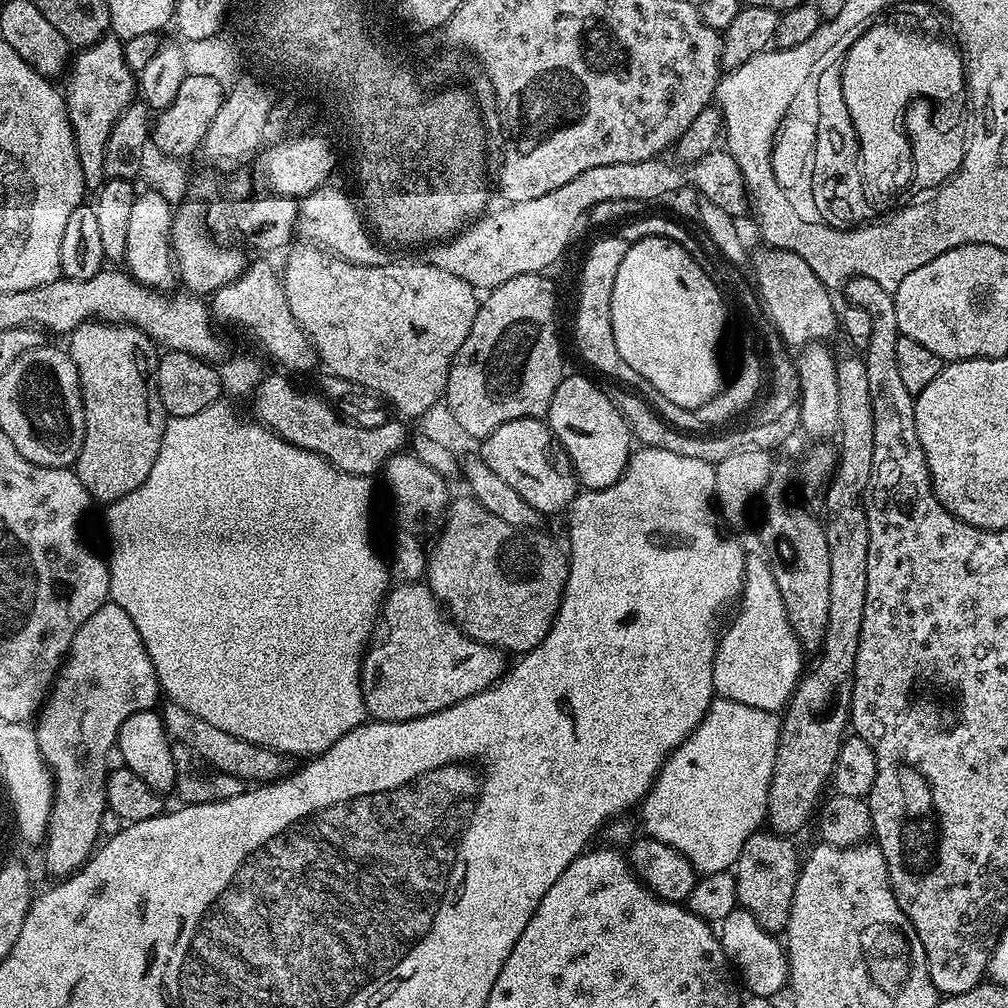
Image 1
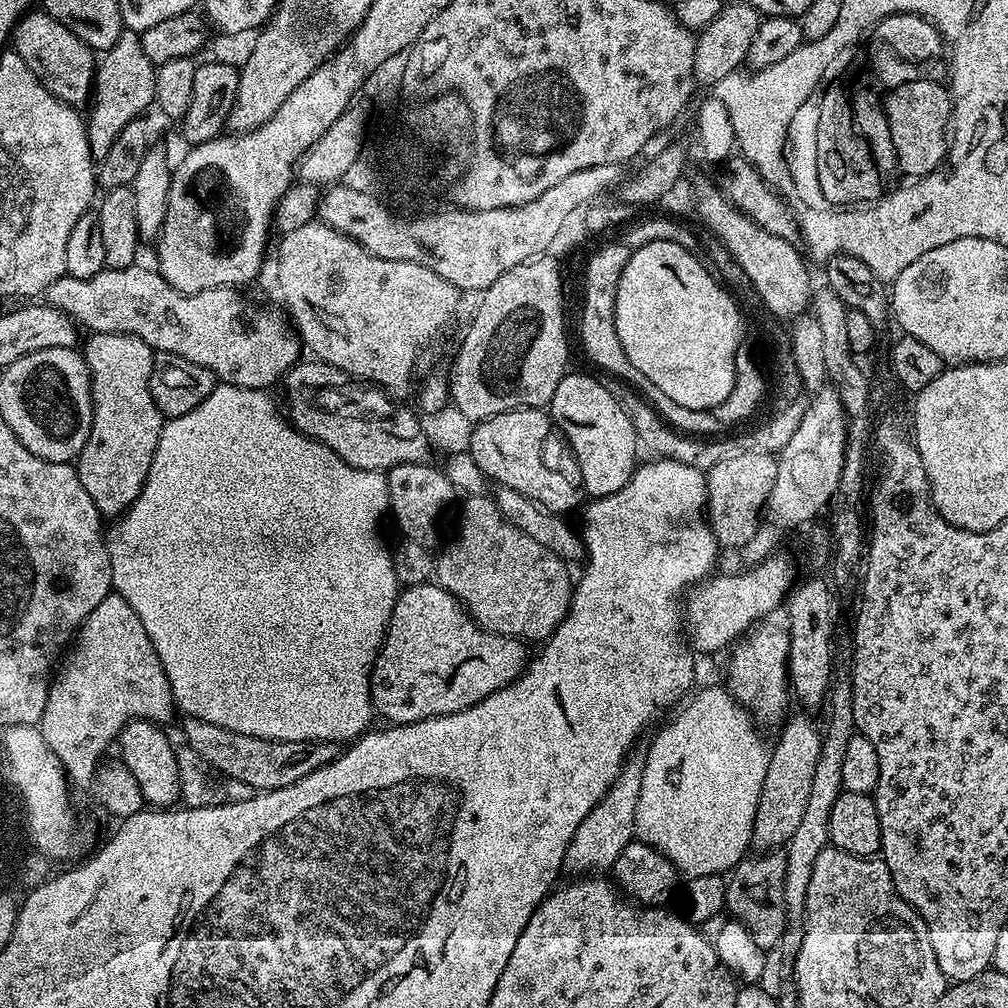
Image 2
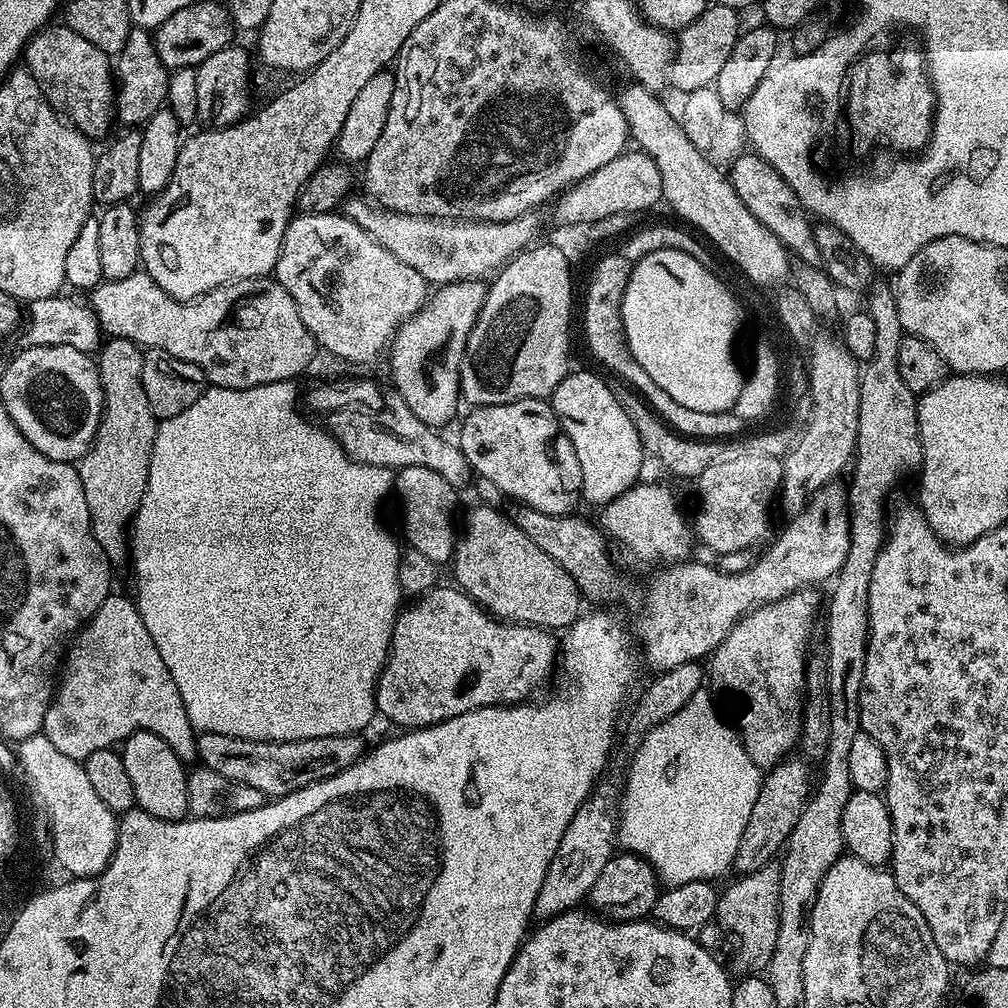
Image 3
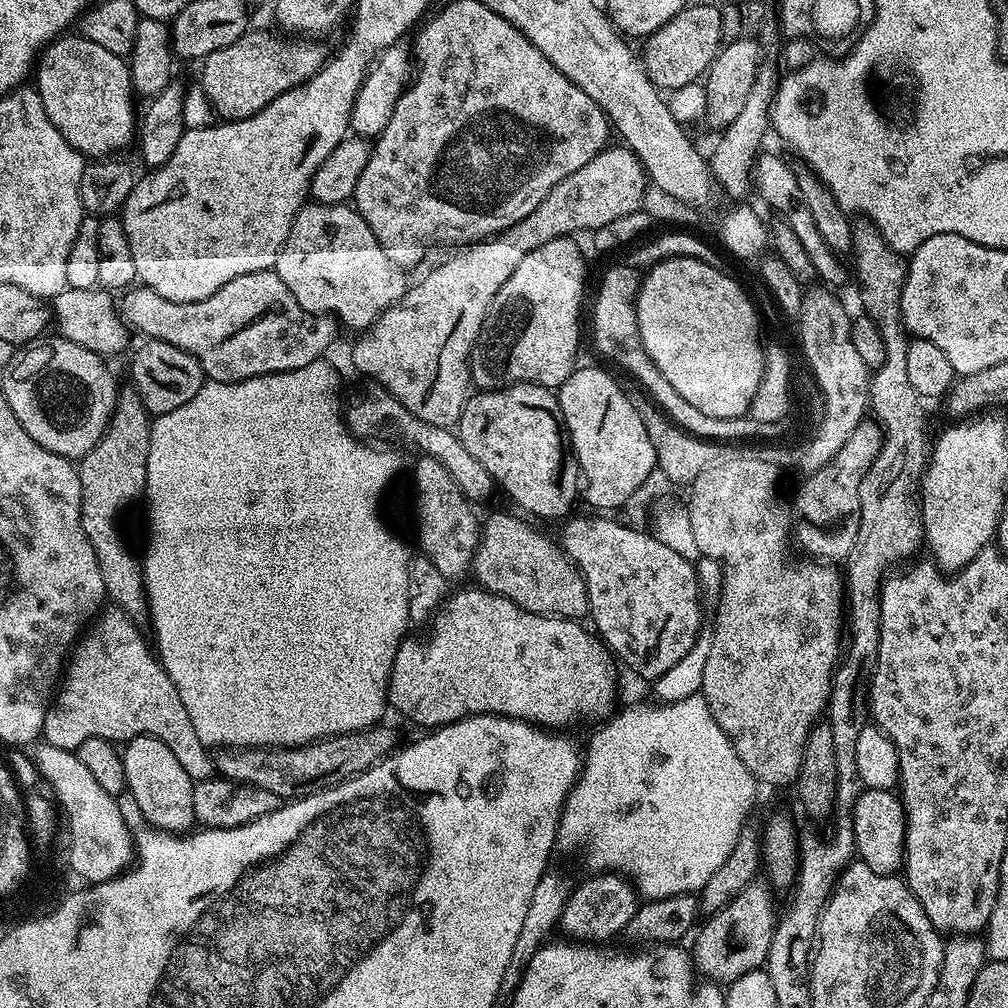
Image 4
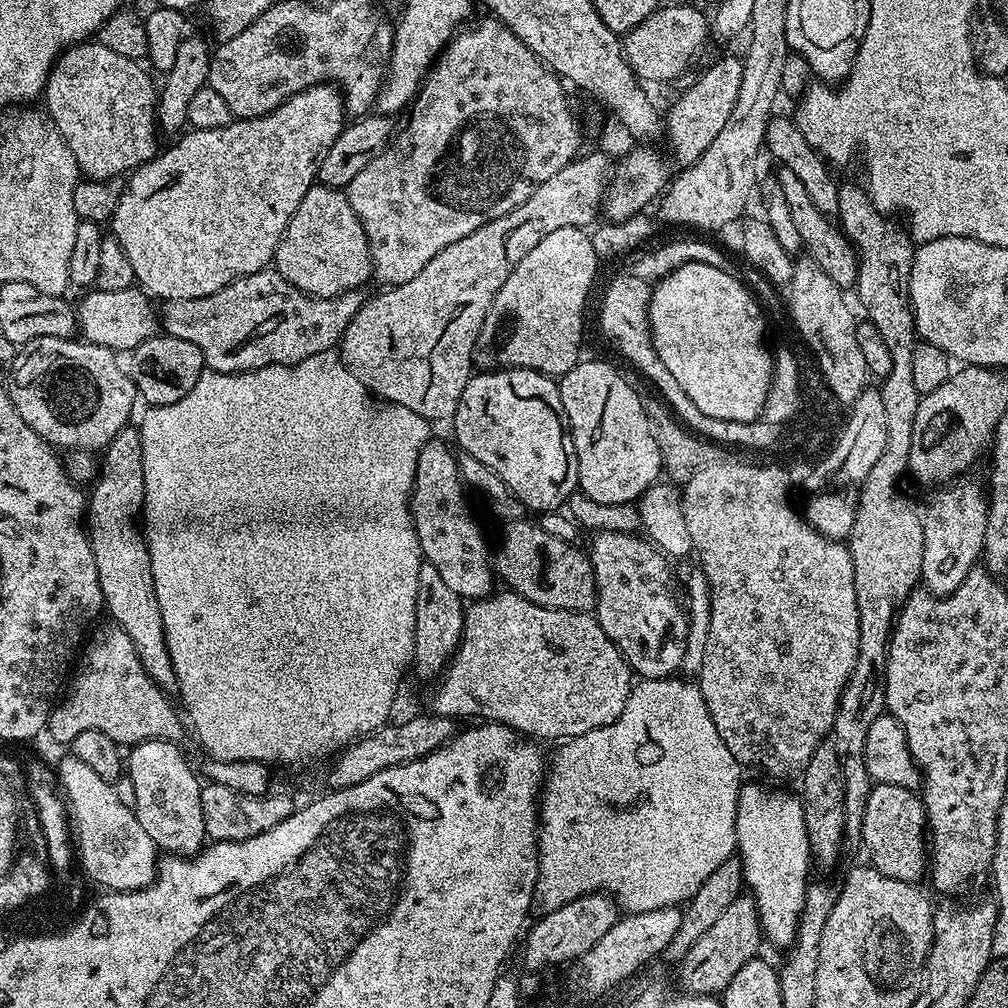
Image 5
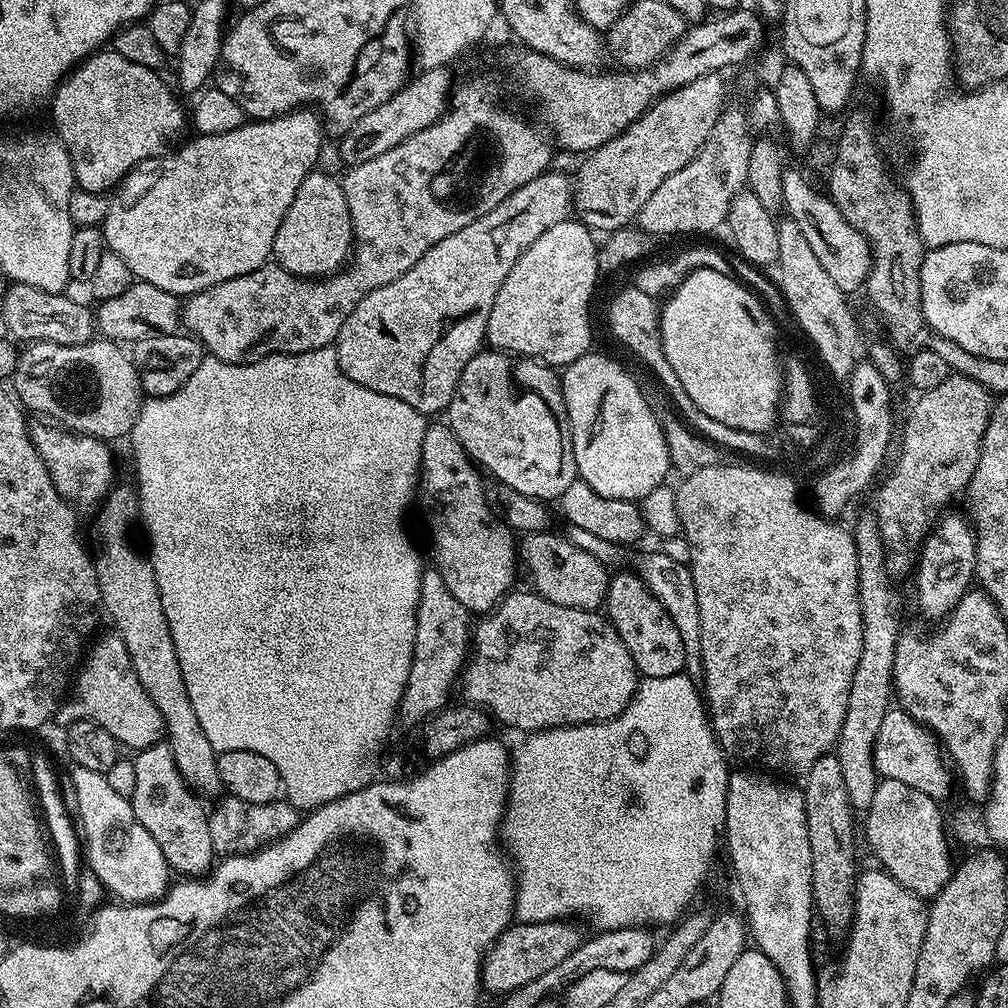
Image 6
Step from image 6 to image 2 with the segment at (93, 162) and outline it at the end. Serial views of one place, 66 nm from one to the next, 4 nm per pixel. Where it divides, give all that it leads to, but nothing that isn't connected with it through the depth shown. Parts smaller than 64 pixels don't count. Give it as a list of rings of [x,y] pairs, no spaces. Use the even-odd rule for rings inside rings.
[[[29,10],[20,17],[15,28],[12,29],[10,44],[20,55],[22,62],[26,62],[26,66],[30,66],[30,70],[42,82],[42,86],[46,86],[46,90],[50,90],[50,94],[54,94],[54,98],[73,106],[89,103],[94,91],[94,52],[86,42],[82,42],[82,38],[78,38],[78,34],[74,34],[62,22],[50,18],[43,10]]]

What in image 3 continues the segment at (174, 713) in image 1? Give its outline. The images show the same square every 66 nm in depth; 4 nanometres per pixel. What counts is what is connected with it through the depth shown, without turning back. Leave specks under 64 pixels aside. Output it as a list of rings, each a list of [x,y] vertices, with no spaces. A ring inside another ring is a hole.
[[[202,732],[195,737],[194,756],[203,767],[222,774],[222,778],[234,784],[254,786],[254,790],[262,790],[266,798],[279,798],[330,778],[358,762],[366,751],[364,738],[360,734],[349,734],[301,740],[251,740]]]

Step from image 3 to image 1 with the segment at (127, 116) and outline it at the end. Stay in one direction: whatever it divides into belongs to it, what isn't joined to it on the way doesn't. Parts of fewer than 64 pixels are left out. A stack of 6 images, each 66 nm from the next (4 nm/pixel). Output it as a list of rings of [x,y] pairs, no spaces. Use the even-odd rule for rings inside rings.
[[[103,36],[97,44],[79,49],[67,69],[68,85],[63,85],[64,106],[74,134],[74,150],[78,150],[78,166],[82,166],[84,187],[99,190],[104,187],[102,158],[106,158],[106,142],[118,118],[137,99],[138,76],[126,62],[124,45],[117,36]]]

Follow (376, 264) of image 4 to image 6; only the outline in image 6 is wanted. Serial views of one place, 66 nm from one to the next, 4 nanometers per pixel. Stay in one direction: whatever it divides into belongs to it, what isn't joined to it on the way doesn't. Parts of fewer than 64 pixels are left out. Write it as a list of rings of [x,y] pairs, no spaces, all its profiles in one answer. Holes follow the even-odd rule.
[[[320,171],[309,172],[302,186],[298,186],[298,194],[294,194],[294,202],[290,202],[290,210],[286,210],[286,218],[282,218],[278,234],[274,234],[272,247],[279,267],[305,278],[323,278],[341,271],[354,247],[343,183]]]

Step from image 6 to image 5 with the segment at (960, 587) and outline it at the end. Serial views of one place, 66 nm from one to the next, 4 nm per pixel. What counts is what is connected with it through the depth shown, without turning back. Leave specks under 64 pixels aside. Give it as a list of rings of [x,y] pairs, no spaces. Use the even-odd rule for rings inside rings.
[[[960,478],[941,487],[932,496],[928,509],[923,509],[924,549],[922,550],[923,587],[933,596],[948,596],[977,567],[984,550],[988,497],[985,489],[971,484],[968,478]]]

